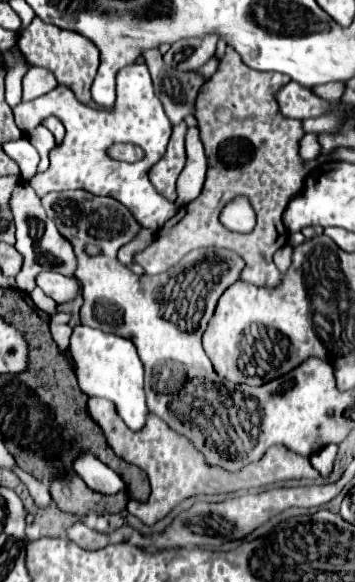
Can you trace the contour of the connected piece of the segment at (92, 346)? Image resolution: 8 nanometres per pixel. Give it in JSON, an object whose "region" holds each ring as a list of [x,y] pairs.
{"region":[[[77,325],[73,327],[69,351],[77,363],[77,379],[81,391],[85,391],[89,397],[103,397],[113,401],[125,425],[133,431],[139,431],[145,425],[149,409],[145,405],[143,391],[143,363],[133,343],[115,333],[103,333],[101,329]]]}

